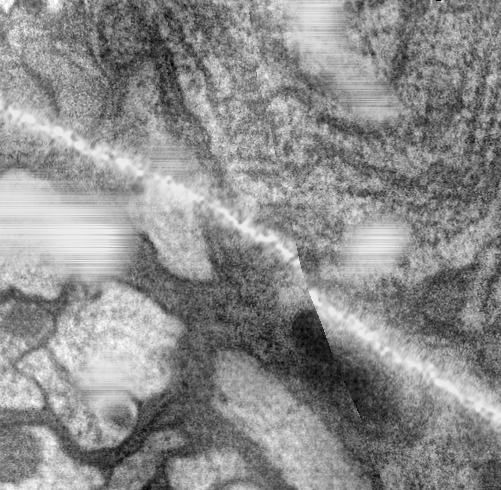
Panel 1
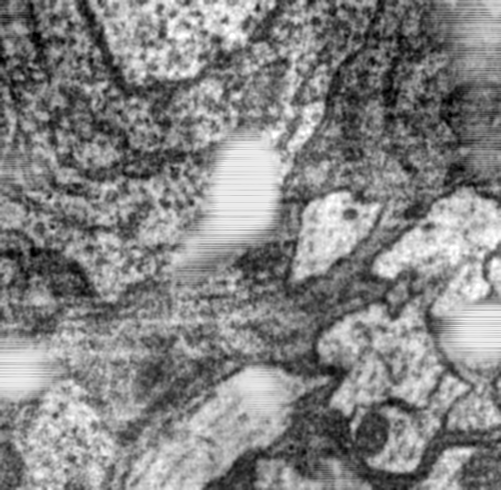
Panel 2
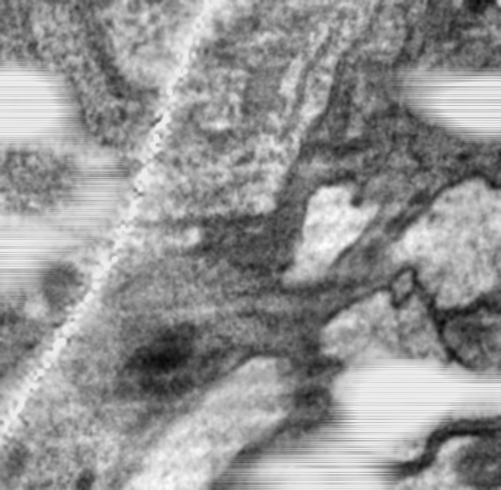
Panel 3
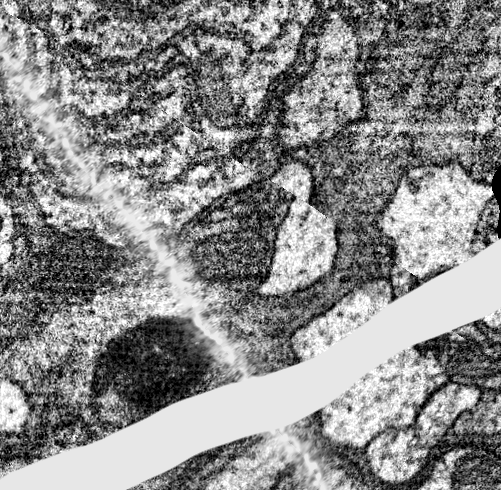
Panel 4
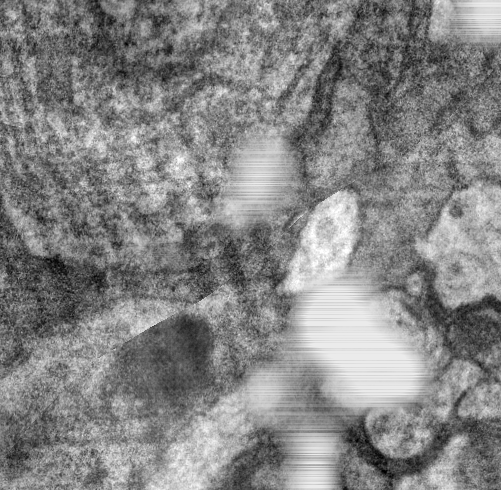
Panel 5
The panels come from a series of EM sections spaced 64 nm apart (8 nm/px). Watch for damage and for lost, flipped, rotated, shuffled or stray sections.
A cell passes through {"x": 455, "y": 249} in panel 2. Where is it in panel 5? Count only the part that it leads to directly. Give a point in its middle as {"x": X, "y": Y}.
{"x": 471, "y": 244}

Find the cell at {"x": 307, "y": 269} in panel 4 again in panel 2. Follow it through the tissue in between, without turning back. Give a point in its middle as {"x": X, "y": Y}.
{"x": 332, "y": 226}

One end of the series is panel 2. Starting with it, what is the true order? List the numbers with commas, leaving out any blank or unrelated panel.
2, 3, 1, 5, 4

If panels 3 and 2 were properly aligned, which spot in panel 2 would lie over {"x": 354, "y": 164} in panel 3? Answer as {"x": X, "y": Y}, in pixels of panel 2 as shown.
{"x": 349, "y": 175}

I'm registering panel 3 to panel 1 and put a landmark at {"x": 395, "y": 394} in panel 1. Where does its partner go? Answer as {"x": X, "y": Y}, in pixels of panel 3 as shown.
{"x": 106, "y": 373}

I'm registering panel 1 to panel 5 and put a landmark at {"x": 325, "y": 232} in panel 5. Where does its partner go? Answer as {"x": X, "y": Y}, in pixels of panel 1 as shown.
{"x": 177, "y": 221}

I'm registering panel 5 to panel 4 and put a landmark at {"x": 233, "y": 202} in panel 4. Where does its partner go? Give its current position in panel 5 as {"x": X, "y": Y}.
{"x": 220, "y": 229}

